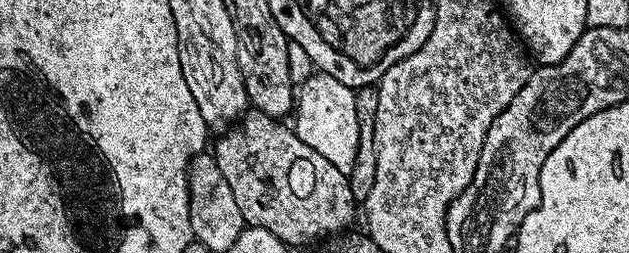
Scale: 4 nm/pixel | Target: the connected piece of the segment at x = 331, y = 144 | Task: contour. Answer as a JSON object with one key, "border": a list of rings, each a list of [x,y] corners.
{"border":[[[321,73],[309,75],[297,92],[296,116],[298,115],[298,120],[293,120],[292,123],[300,141],[304,141],[304,145],[312,145],[312,149],[316,149],[316,153],[320,153],[320,157],[332,161],[332,165],[336,165],[336,169],[347,173],[352,169],[352,161],[356,159],[356,145],[358,144],[358,122],[356,121],[356,97],[354,93],[355,88],[336,81],[336,77]]]}

